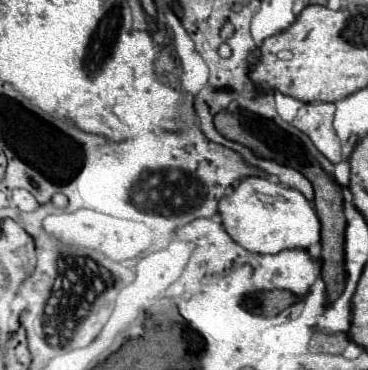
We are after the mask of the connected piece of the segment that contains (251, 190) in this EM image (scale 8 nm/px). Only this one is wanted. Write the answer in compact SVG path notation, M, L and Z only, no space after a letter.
M240 178L232 194L220 200L218 212L232 240L256 254L278 254L290 248L306 250L312 244L320 244L320 220L304 194L282 184L274 184L268 178Z

